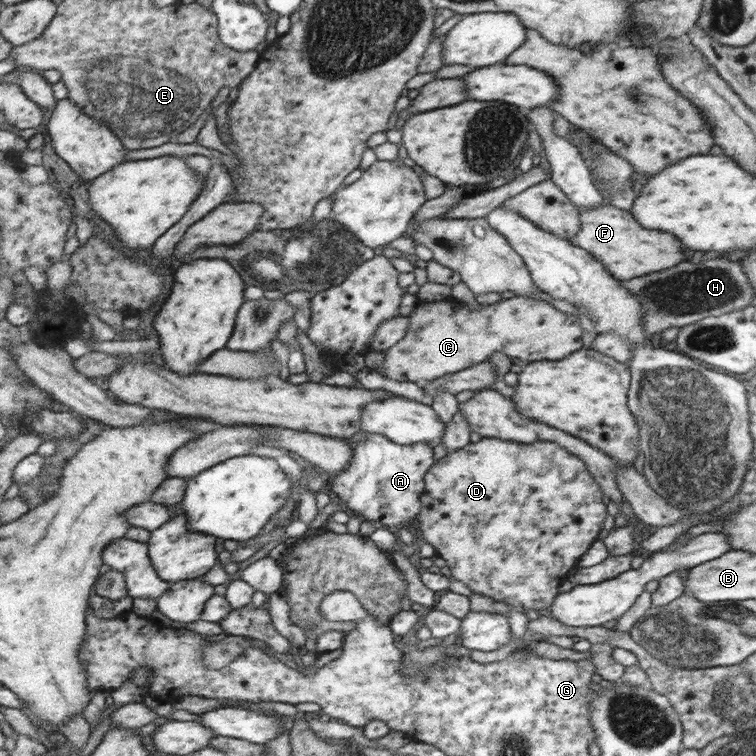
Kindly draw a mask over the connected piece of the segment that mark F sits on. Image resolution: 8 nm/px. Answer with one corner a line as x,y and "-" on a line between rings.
607,202
595,208
577,208
577,210
580,227
569,241
584,249
597,262
601,262
605,270
617,280
629,280
649,272
667,270
685,260
683,254
685,248
681,248
681,244
673,234
641,228
627,210
615,208

